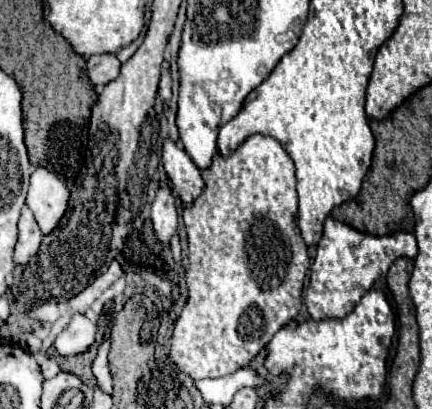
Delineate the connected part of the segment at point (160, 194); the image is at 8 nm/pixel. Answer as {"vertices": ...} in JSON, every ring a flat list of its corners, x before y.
{"vertices":[[163,183,157,189,155,201,151,203,151,221,153,221,153,229,157,233,157,239,163,243,169,243,171,237,177,231,177,201,175,195,171,191,171,187,167,183]]}

